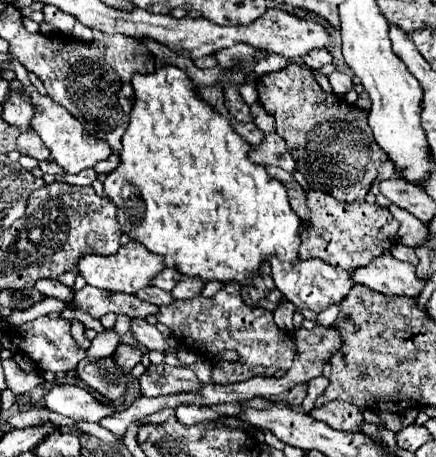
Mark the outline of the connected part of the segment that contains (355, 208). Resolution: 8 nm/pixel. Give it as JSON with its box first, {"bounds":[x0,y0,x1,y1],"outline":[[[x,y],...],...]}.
{"bounds":[299,190,399,270],"outline":[[[321,190],[307,192],[307,204],[311,208],[311,228],[301,232],[301,248],[299,258],[321,258],[327,264],[341,268],[341,270],[353,270],[357,266],[369,264],[375,256],[383,254],[395,244],[399,222],[393,218],[393,214],[379,206],[369,202],[339,202],[331,194]]]}

